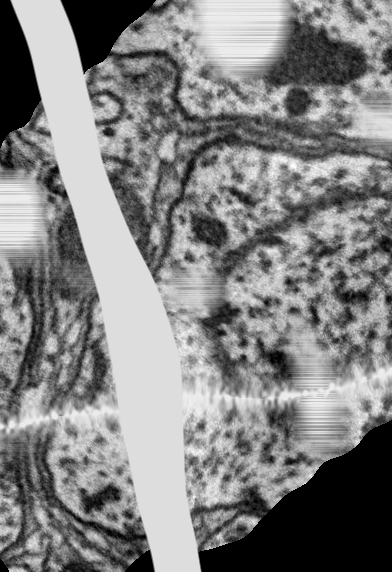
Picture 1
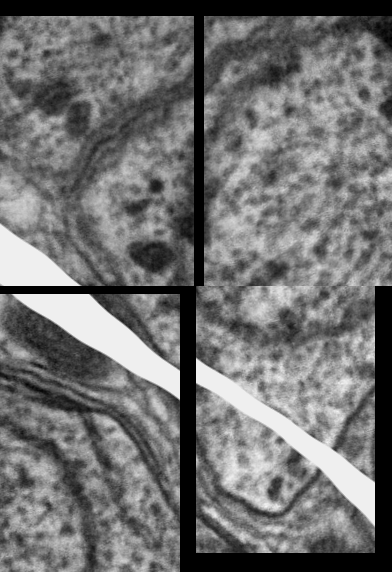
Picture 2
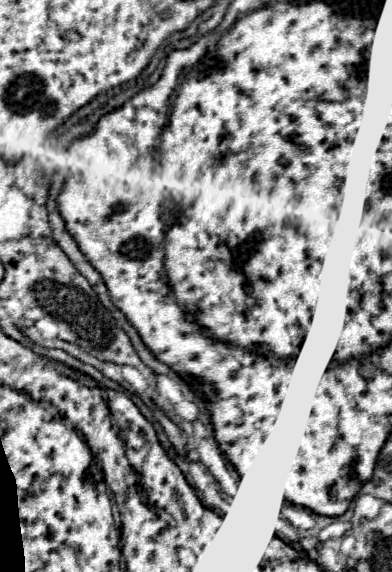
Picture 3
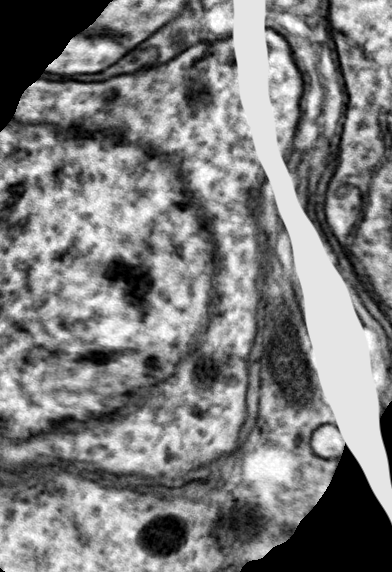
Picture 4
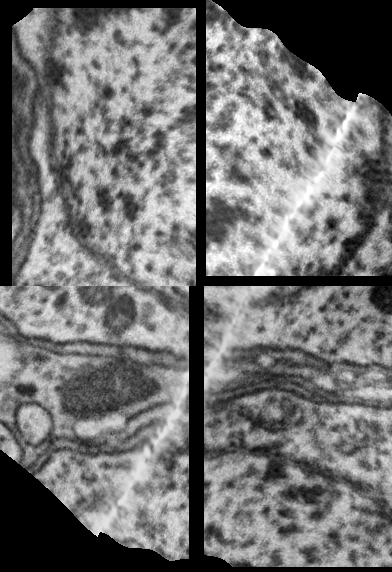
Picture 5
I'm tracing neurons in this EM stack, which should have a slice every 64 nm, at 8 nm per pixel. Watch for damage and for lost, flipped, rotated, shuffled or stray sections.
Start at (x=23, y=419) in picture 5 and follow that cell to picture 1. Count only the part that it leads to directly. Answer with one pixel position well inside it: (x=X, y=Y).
(x=102, y=108)

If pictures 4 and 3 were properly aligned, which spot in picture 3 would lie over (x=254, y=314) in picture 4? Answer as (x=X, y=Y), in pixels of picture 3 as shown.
(x=121, y=315)

